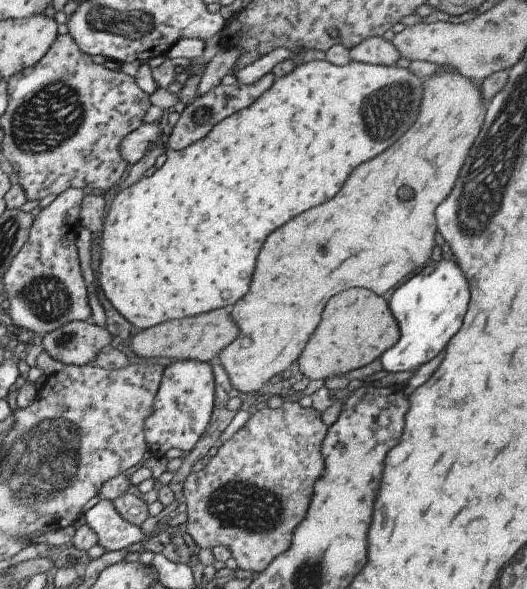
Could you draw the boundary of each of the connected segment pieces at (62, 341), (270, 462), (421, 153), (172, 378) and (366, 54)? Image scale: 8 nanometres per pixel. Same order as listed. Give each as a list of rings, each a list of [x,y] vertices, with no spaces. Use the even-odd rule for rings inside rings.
[[[72,321],[43,336],[43,350],[65,365],[88,365],[112,340],[109,329]]]
[[[284,402],[280,407],[271,409],[267,406],[254,409],[248,421],[224,444],[219,444],[210,454],[207,466],[195,471],[193,470],[185,478],[183,492],[184,500],[187,506],[186,530],[194,539],[194,542],[201,548],[214,548],[216,546],[225,546],[231,550],[231,556],[234,557],[238,568],[252,570],[252,572],[262,572],[279,554],[282,554],[291,543],[293,532],[300,524],[300,521],[306,516],[308,510],[313,486],[324,472],[325,460],[321,453],[322,441],[325,439],[328,427],[322,422],[321,412],[314,407],[304,407],[300,402]]]
[[[439,69],[436,76],[424,77],[424,102],[420,106],[420,114],[414,126],[398,140],[398,144],[390,146],[378,158],[360,164],[334,200],[302,212],[266,238],[256,260],[250,292],[238,300],[230,312],[232,320],[240,328],[240,336],[217,354],[231,385],[238,392],[257,392],[272,376],[284,372],[300,356],[310,334],[320,322],[326,302],[336,292],[364,286],[382,296],[410,278],[414,268],[420,272],[429,262],[436,236],[434,210],[448,198],[454,186],[454,176],[458,178],[470,146],[482,128],[484,112],[487,111],[478,82],[458,72]]]
[[[175,359],[164,368],[152,416],[145,422],[147,448],[158,458],[170,448],[190,452],[204,434],[215,403],[215,378],[211,363],[198,359]]]
[[[368,37],[349,49],[352,61],[373,65],[395,65],[402,57],[392,41],[383,37]]]

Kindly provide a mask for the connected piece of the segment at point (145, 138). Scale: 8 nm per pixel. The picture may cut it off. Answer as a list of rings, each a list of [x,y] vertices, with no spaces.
[[[153,123],[141,124],[136,130],[129,132],[122,139],[120,145],[120,156],[127,164],[132,166],[140,160],[162,134],[162,125]]]

